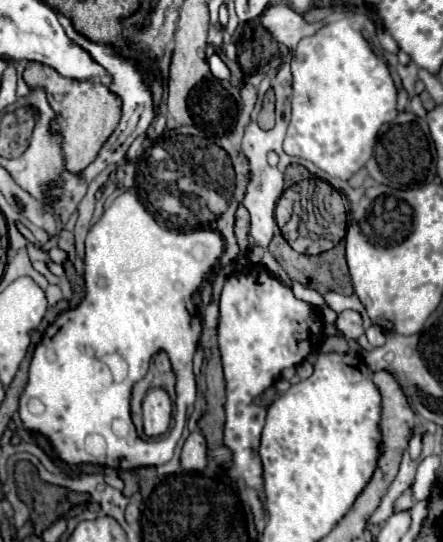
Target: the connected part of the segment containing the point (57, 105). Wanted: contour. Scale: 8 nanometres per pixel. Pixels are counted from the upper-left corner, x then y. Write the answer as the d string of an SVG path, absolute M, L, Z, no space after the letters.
M34 61L26 65L24 79L30 87L46 87L50 105L58 113L52 127L64 135L64 159L68 163L68 169L82 171L88 163L92 163L96 151L100 151L100 147L104 145L104 139L108 139L108 135L116 129L116 123L120 121L120 99L116 99L116 95L112 95L102 83L66 79L56 69Z

